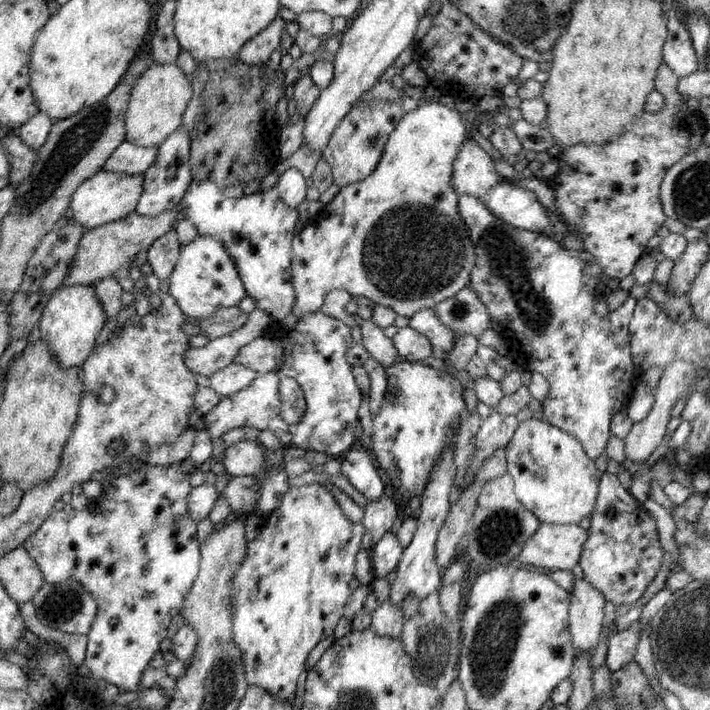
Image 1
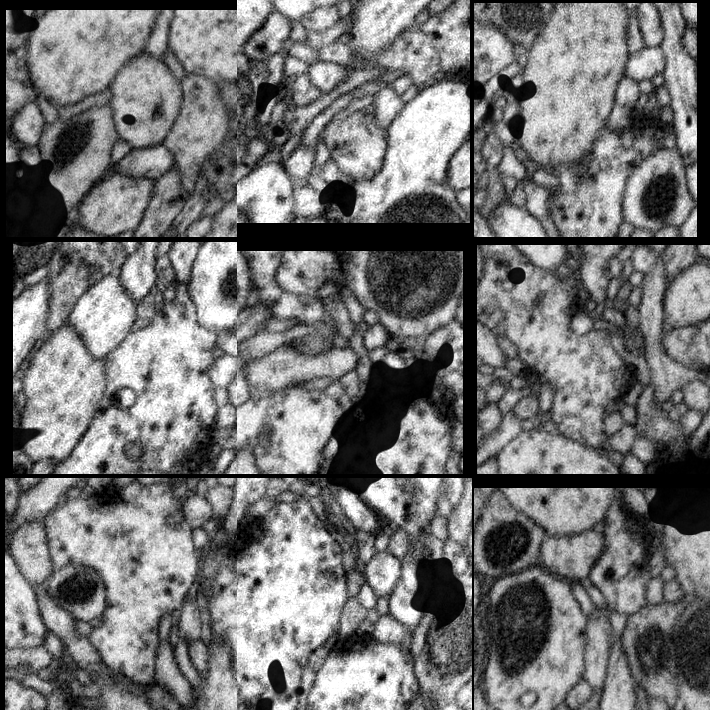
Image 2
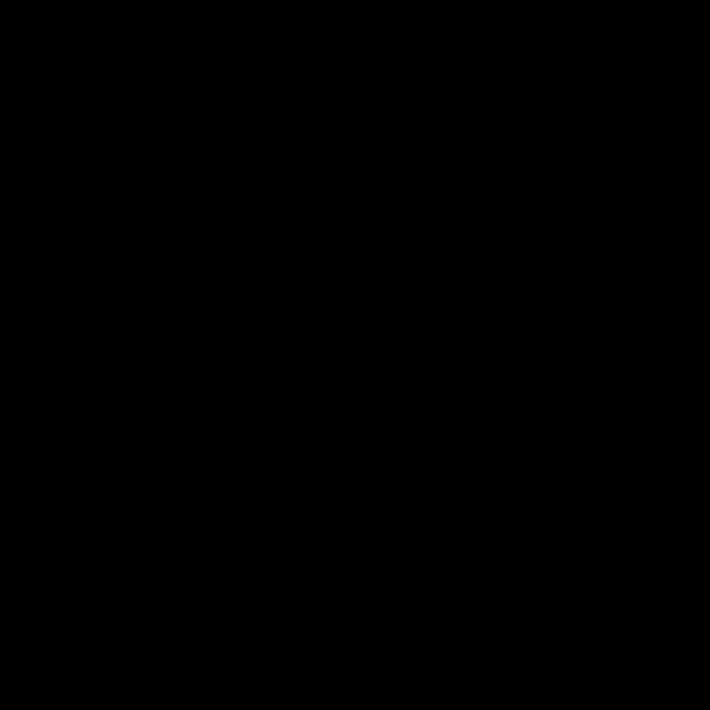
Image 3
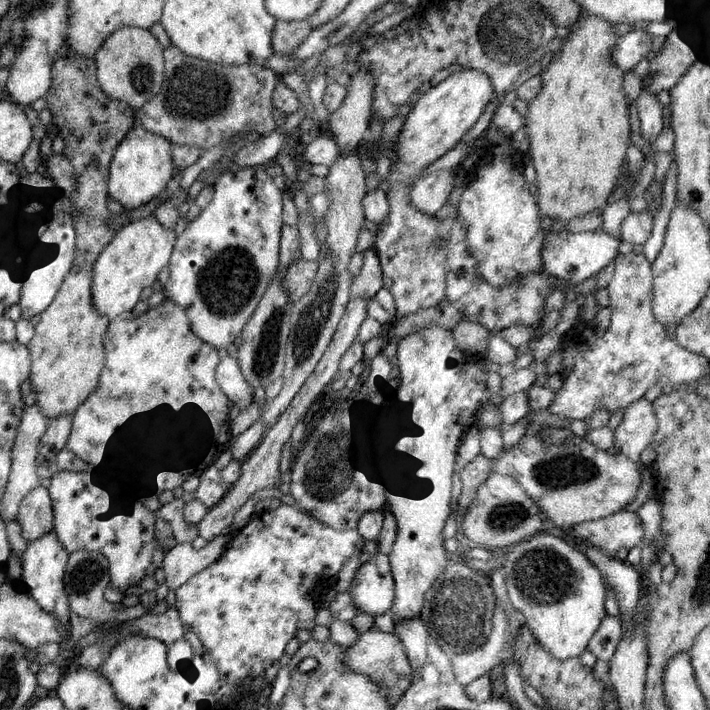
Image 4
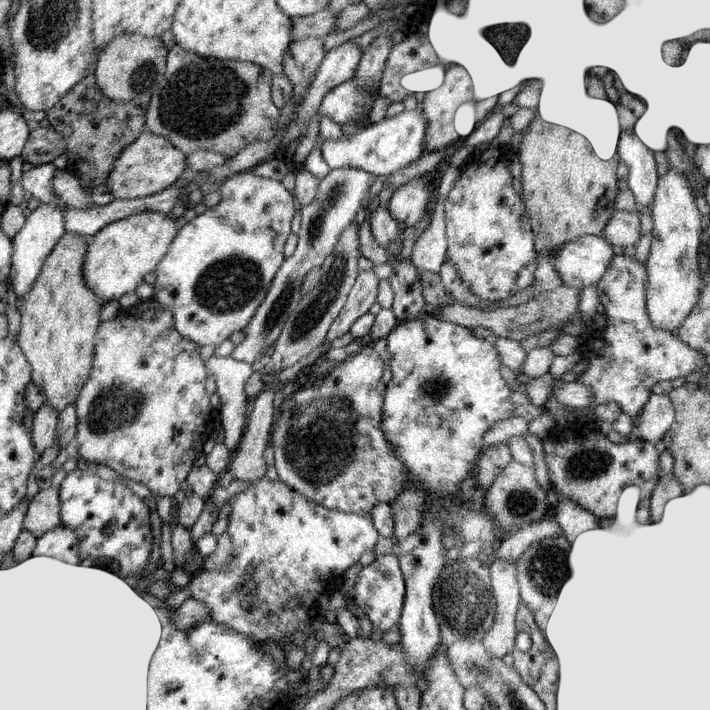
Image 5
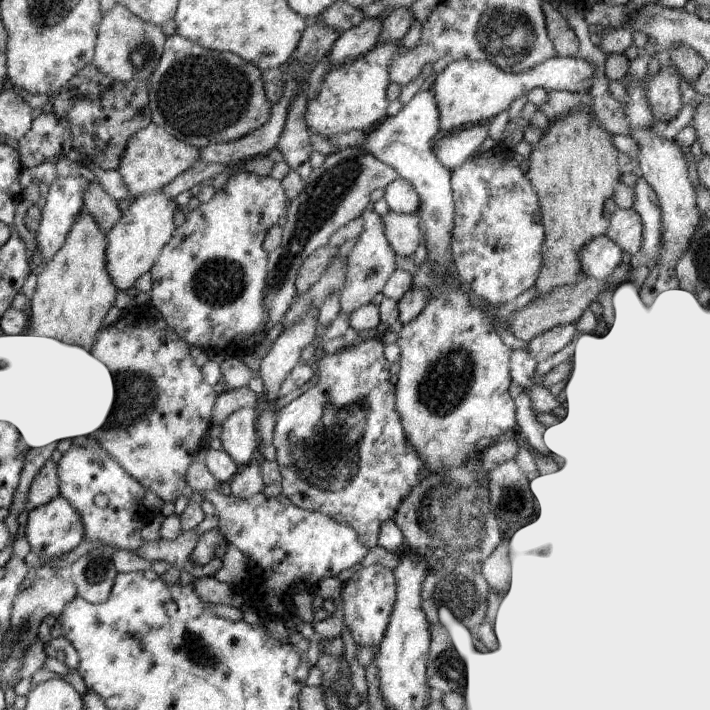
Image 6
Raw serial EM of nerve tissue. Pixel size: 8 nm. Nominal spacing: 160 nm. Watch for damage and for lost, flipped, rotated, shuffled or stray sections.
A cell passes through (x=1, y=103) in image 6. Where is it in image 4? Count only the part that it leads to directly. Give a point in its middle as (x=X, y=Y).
(x=4, y=131)

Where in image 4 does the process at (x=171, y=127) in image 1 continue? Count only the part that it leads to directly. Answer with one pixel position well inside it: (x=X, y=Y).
(x=130, y=66)

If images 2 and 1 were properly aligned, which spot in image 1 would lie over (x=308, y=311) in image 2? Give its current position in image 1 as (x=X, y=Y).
(x=313, y=298)

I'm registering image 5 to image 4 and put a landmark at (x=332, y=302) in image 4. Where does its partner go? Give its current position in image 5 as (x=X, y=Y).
(x=333, y=304)

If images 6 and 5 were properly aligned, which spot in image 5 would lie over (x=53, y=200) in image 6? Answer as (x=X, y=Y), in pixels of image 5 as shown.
(x=45, y=200)

